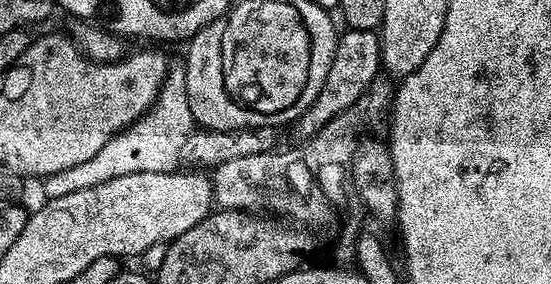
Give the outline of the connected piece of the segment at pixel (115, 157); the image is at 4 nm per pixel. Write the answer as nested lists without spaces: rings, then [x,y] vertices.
[[[178,62],[178,64],[171,63],[167,67],[166,77],[162,79],[162,89],[158,91],[158,96],[154,99],[153,106],[135,124],[131,124],[126,131],[118,132],[108,142],[104,142],[104,146],[100,146],[100,150],[96,154],[92,154],[92,158],[88,158],[88,162],[80,162],[68,170],[60,170],[56,174],[45,177],[45,199],[55,200],[56,198],[64,198],[64,194],[72,194],[76,190],[84,190],[88,186],[96,186],[100,182],[108,182],[112,178],[123,176],[124,174],[132,174],[133,172],[175,171],[182,159],[184,142],[189,138],[190,133],[195,131],[195,128],[192,106],[188,106],[186,65],[182,62]]]

